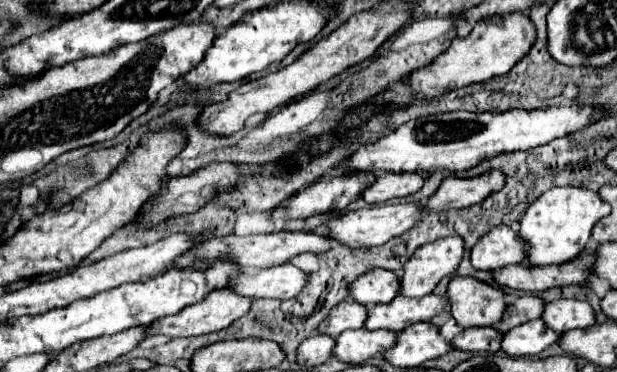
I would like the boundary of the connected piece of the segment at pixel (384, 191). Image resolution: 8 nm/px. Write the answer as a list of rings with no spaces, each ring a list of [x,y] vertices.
[[[385,172],[385,174],[379,174],[377,182],[363,192],[363,200],[367,204],[379,204],[391,198],[411,196],[423,186],[423,182],[425,180],[413,172],[401,172],[401,174]]]

